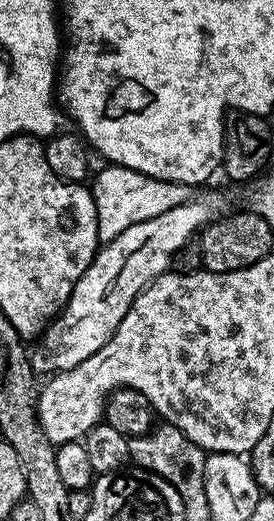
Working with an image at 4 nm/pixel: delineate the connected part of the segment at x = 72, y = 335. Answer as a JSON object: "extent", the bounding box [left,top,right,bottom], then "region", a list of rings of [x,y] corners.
{"extent":[31,193,225,373],"region":[[[219,193],[194,195],[179,206],[171,206],[171,210],[163,210],[163,214],[155,214],[155,218],[147,218],[147,222],[127,226],[123,234],[98,247],[91,266],[79,282],[75,282],[71,298],[36,341],[37,353],[34,351],[31,356],[34,373],[66,372],[79,366],[79,362],[87,362],[91,354],[98,352],[113,337],[138,294],[154,278],[170,271],[173,255],[225,211],[225,200]]]}

